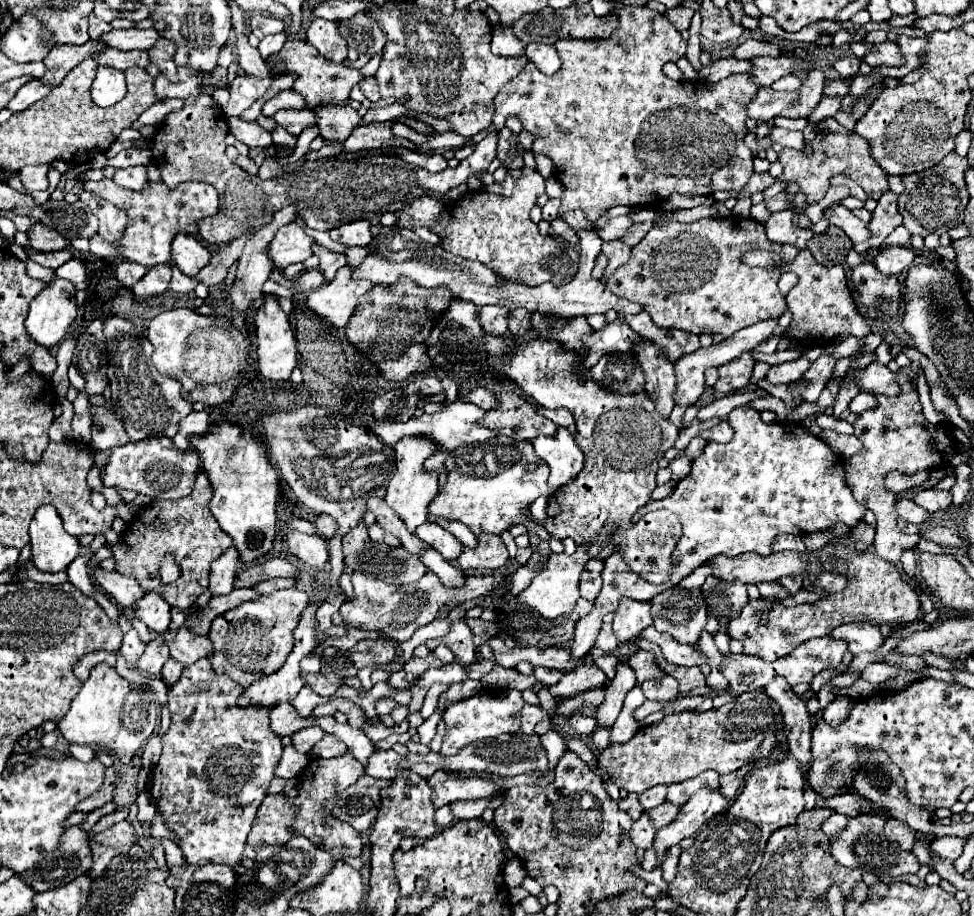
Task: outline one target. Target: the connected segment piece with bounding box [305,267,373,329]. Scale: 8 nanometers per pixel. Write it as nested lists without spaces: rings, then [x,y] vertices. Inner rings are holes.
[[[341,267],[333,281],[307,295],[305,307],[333,329],[343,329],[355,311],[359,295],[365,295],[373,283],[351,279],[351,267]]]

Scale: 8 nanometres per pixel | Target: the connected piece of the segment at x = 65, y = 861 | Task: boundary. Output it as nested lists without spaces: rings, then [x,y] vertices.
[[[75,825],[65,831],[61,837],[61,847],[57,847],[45,863],[37,863],[37,867],[31,867],[25,875],[19,875],[19,879],[25,879],[29,887],[41,893],[71,883],[75,877],[83,875],[91,863],[89,837],[79,825]]]

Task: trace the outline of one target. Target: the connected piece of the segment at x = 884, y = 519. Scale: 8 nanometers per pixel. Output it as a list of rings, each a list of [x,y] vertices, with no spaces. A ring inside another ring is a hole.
[[[913,361],[911,367],[903,367],[899,373],[899,385],[901,395],[893,399],[879,399],[879,407],[873,411],[865,411],[857,417],[853,423],[855,437],[863,443],[863,449],[845,459],[845,475],[847,483],[853,489],[853,495],[859,503],[869,507],[877,517],[877,533],[875,533],[875,553],[899,565],[899,557],[905,549],[913,549],[919,543],[919,535],[905,535],[897,527],[897,513],[895,513],[895,493],[891,493],[885,487],[885,477],[889,471],[897,473],[915,473],[919,469],[937,469],[945,467],[953,455],[957,453],[957,443],[947,427],[943,425],[931,425],[925,421],[921,413],[921,403],[915,391],[917,373],[921,367]],[[909,375],[913,375],[915,381],[909,381]]]

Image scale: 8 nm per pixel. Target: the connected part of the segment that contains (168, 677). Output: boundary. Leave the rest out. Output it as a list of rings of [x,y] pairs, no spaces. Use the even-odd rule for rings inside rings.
[[[169,659],[169,661],[165,663],[163,671],[161,671],[161,679],[163,679],[163,683],[165,683],[167,687],[171,687],[171,685],[177,683],[177,679],[181,677],[181,671],[183,671],[183,665],[177,663],[177,661],[173,661],[173,659]]]

